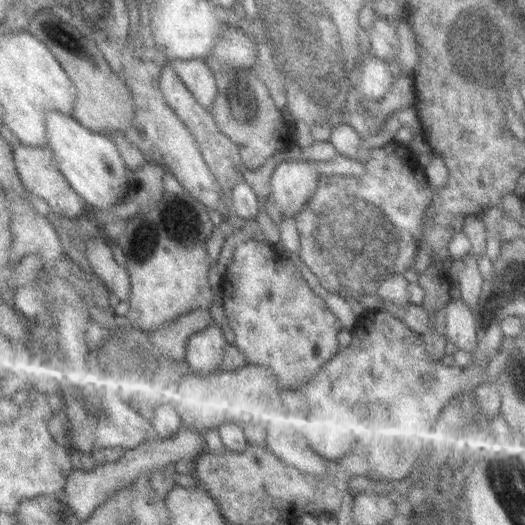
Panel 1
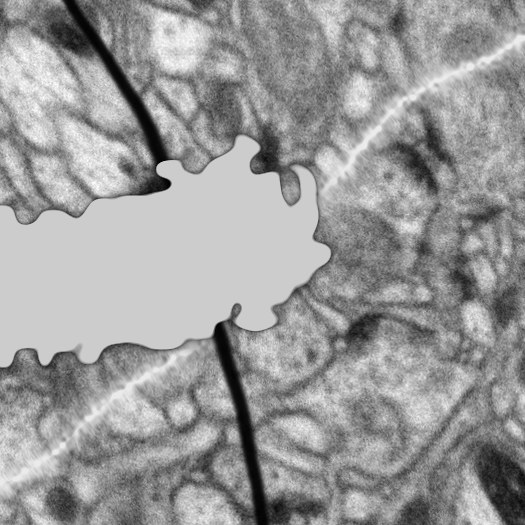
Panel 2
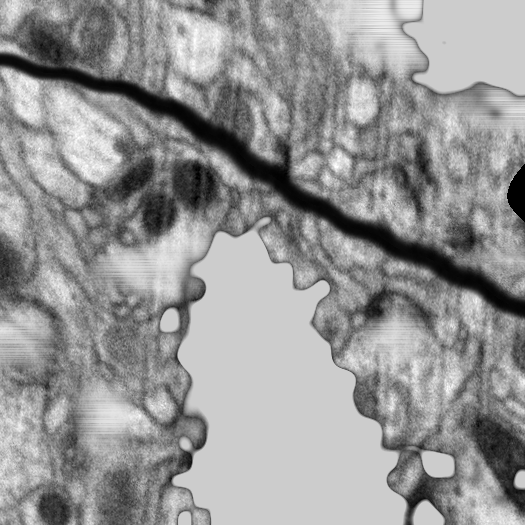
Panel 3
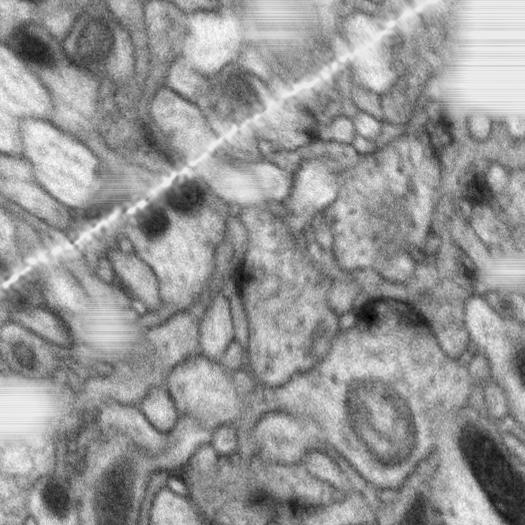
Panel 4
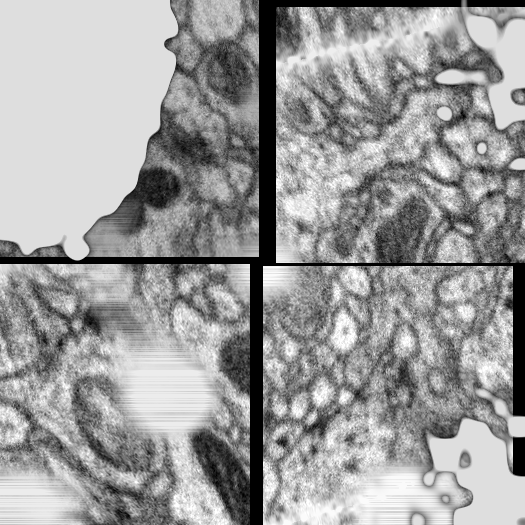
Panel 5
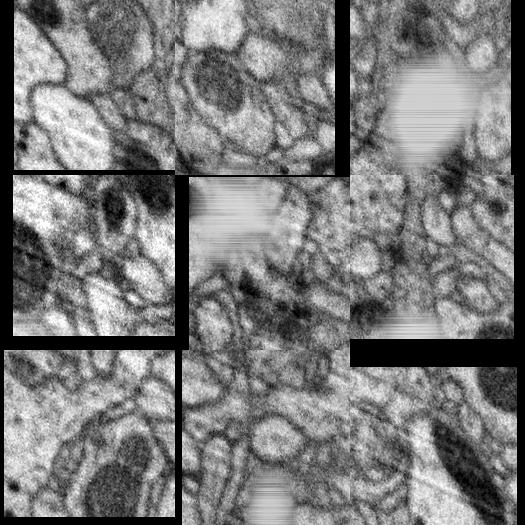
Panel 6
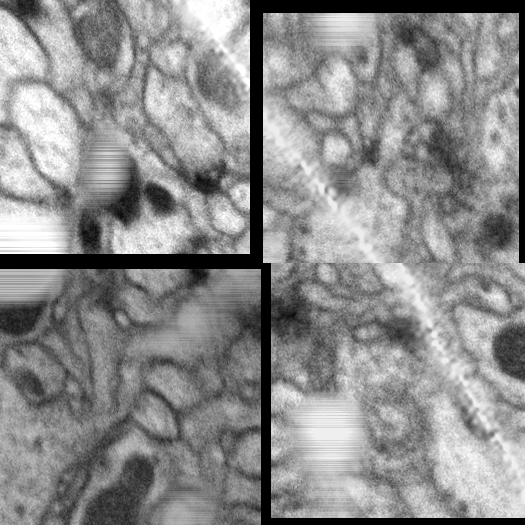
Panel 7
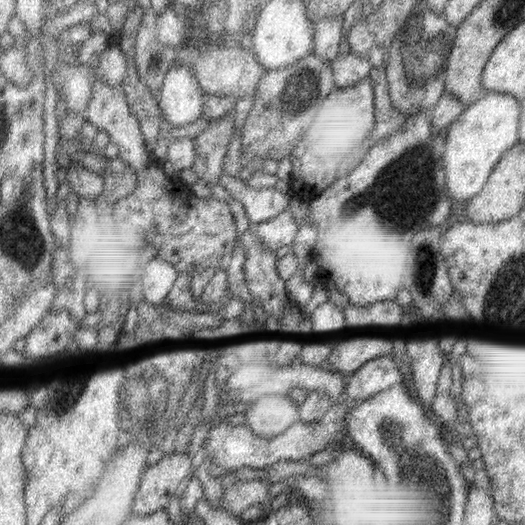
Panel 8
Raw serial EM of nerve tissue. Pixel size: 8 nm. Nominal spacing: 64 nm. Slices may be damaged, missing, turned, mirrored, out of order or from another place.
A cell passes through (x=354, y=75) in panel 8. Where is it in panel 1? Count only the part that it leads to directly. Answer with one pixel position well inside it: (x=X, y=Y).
(x=201, y=82)

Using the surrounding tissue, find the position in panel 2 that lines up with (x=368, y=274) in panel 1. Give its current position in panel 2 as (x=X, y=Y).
(x=366, y=284)

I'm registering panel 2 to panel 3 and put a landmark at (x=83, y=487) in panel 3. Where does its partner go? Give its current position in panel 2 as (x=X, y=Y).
(x=91, y=484)

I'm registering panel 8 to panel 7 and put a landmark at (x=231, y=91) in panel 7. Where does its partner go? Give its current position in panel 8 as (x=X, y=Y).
(x=284, y=109)

